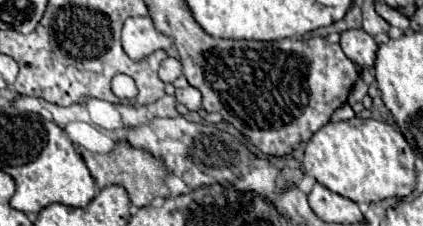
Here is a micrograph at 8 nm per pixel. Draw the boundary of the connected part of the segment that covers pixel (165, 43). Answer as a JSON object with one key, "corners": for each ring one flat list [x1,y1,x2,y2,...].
{"corners":[[150,16,128,18,122,28,122,46,132,60,140,60,156,50,170,50,172,40,154,28]]}

